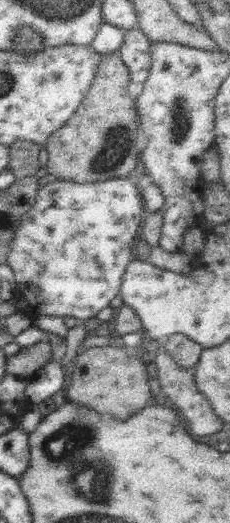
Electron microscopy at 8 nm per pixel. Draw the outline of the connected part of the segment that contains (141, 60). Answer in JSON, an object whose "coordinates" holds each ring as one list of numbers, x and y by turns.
{"coordinates":[[141,26,127,31,127,39,122,48,123,58,132,71,132,82,147,84,153,70,152,38]]}

